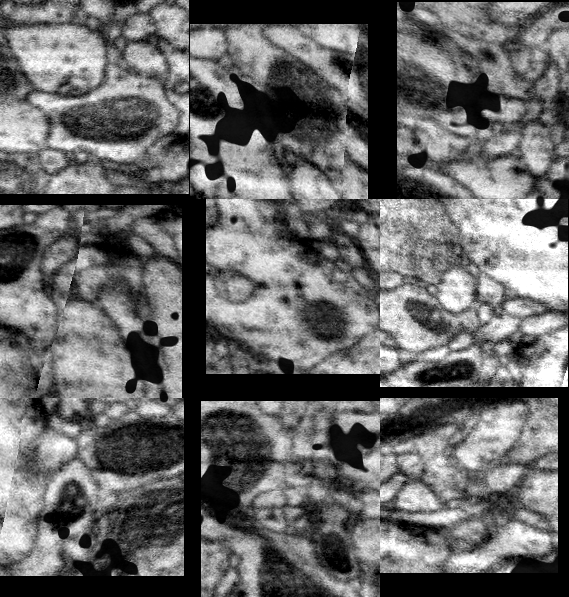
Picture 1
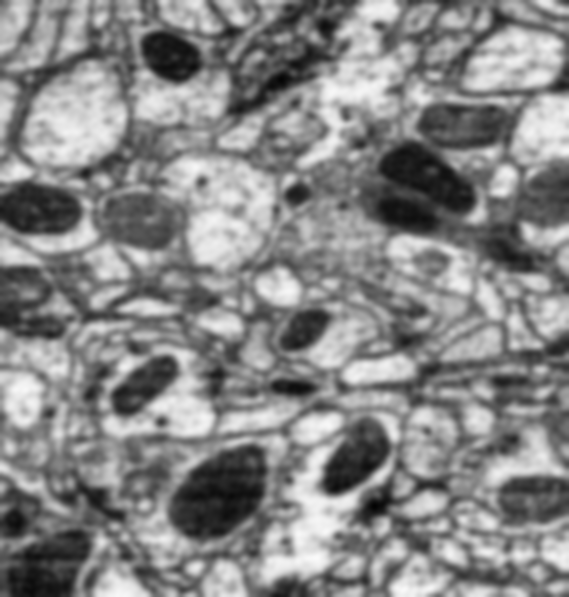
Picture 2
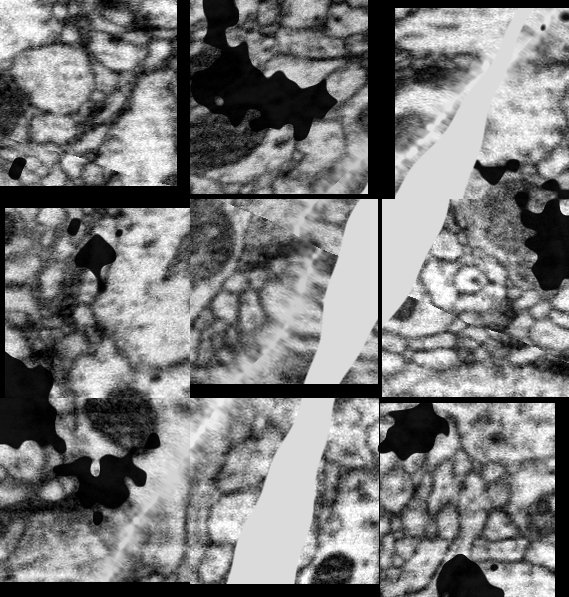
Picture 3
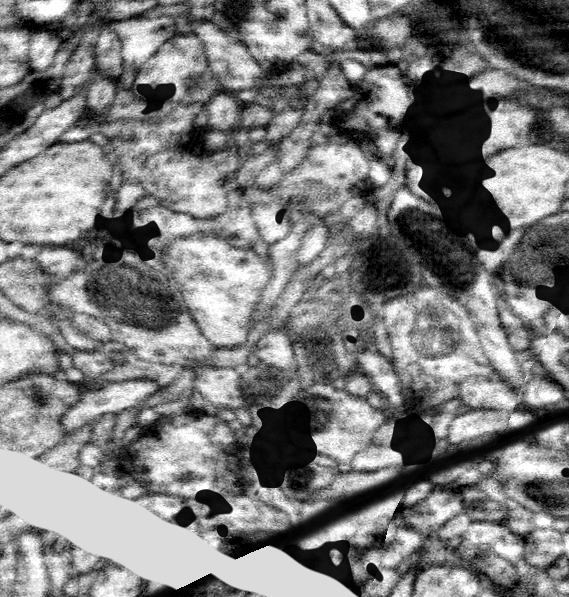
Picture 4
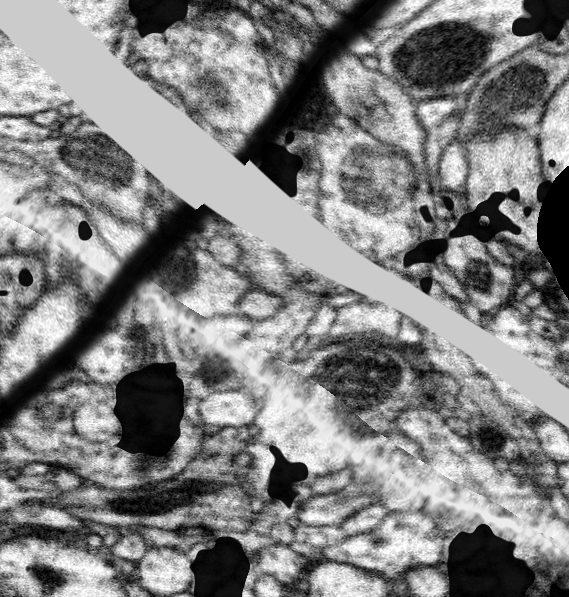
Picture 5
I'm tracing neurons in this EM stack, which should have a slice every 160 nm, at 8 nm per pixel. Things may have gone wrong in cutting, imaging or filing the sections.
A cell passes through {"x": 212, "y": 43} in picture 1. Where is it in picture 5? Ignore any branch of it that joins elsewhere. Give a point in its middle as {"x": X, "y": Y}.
{"x": 235, "y": 409}

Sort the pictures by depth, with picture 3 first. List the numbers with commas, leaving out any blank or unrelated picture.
3, 1, 2, 4, 5

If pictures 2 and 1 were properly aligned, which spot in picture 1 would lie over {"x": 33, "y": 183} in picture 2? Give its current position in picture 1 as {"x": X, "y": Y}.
{"x": 144, "y": 417}

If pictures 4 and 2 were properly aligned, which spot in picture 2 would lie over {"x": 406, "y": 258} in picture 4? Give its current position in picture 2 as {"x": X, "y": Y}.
{"x": 399, "y": 194}

